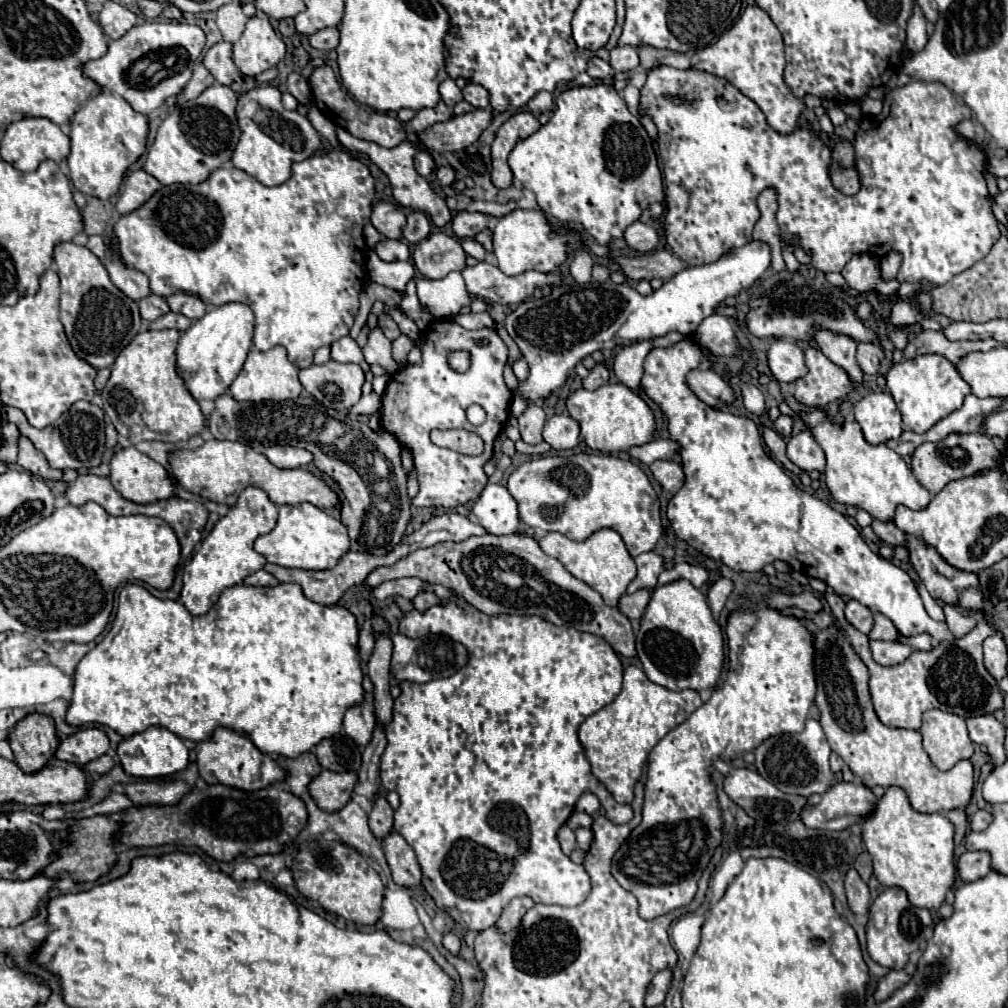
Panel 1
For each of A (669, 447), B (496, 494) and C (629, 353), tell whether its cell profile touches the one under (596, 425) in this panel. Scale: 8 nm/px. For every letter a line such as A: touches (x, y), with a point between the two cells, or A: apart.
A: touches (639, 445)
B: apart
C: touches (627, 386)

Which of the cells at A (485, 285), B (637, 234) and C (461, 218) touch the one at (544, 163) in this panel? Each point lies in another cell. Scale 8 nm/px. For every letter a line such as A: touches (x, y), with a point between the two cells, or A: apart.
A: apart
B: touches (627, 227)
C: apart

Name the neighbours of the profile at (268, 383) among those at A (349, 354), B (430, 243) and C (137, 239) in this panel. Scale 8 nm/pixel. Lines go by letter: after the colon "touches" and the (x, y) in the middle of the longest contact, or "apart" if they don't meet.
A: apart
B: apart
C: touches (283, 347)

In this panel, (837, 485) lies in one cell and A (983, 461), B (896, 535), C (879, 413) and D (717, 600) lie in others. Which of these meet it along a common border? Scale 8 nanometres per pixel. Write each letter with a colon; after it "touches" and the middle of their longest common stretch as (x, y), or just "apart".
A: touches (919, 482)
B: touches (882, 521)
C: touches (864, 437)
D: apart

